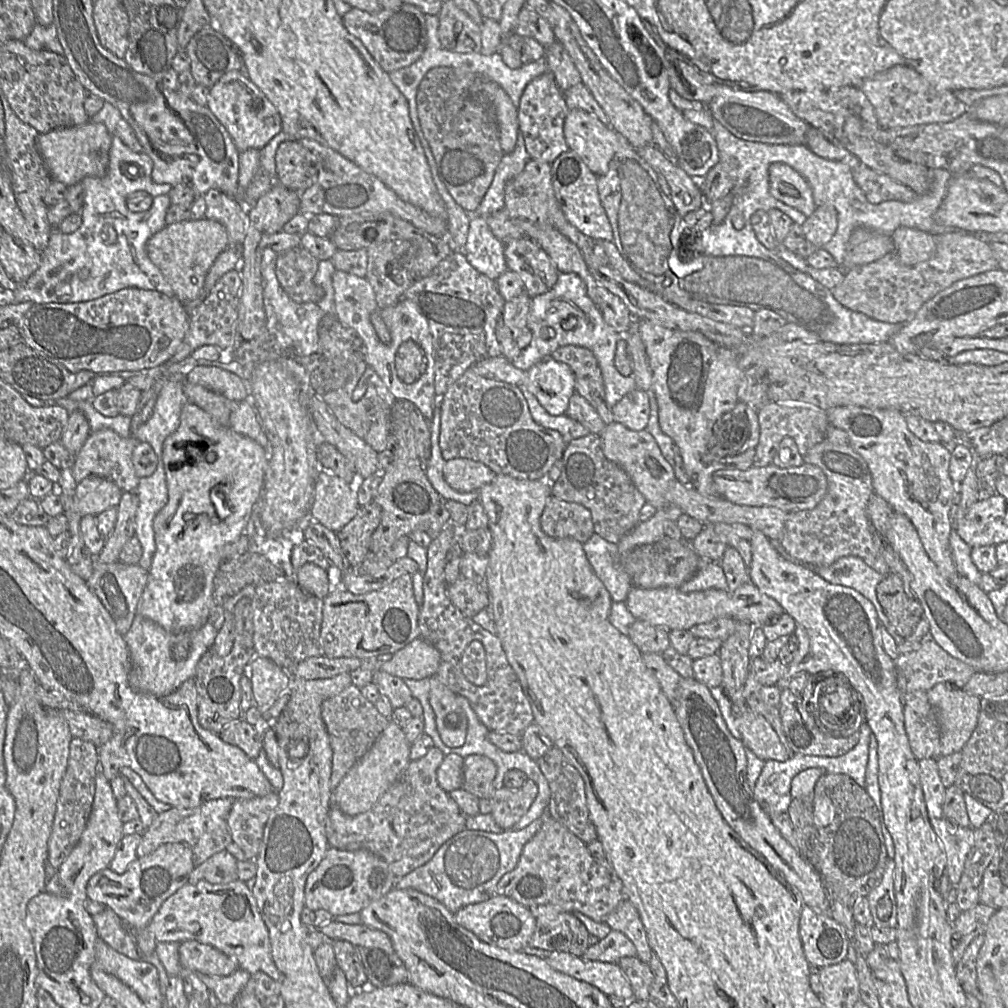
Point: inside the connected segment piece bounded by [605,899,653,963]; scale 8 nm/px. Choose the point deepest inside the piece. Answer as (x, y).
(625, 918)

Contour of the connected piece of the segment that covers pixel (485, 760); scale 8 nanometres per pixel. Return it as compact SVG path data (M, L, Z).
M471 754L464 758L463 785L467 792L481 798L491 798L495 792L495 763L485 755Z

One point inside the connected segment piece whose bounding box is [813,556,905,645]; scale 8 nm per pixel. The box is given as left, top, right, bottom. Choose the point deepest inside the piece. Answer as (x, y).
(850, 571)

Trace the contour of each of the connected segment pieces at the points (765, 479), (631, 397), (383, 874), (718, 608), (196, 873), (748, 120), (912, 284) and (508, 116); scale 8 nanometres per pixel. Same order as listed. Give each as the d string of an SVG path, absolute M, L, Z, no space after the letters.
M804 463L801 466L781 468L770 464L747 470L720 470L713 474L716 492L726 500L744 506L770 506L787 513L816 507L827 493L827 478L821 468Z
M635 388L624 395L611 411L614 421L634 431L644 430L650 415L649 395L646 391Z
M329 847L319 865L307 877L304 903L312 910L324 909L333 917L360 912L393 889L397 879L389 865L368 850Z
M751 582L740 585L734 591L708 589L682 592L675 587L656 589L633 587L627 595L625 604L636 620L642 620L654 626L663 626L669 631L689 630L698 624L722 617L729 617L737 622L750 622L755 628L760 628L772 617L785 613L783 607L776 600L762 593Z
M227 849L214 854L196 866L188 877L188 884L207 881L211 884L226 884L237 880L238 860Z
M718 85L716 94L711 101L705 104L705 107L710 111L714 123L727 129L736 138L772 145L806 145L805 141L809 126L792 112L787 104L780 99L779 95L773 92L745 91Z
M955 230L934 235L936 252L929 260L914 266L901 264L893 252L878 261L850 268L844 272L843 280L832 289L834 298L844 307L862 313L880 322L904 324L912 319L921 306L953 283L965 278L998 268L998 262L991 251L990 243L979 235L963 230Z
M502 88L495 93L493 103L496 110L500 145L504 154L507 155L515 148L519 134L517 108Z

